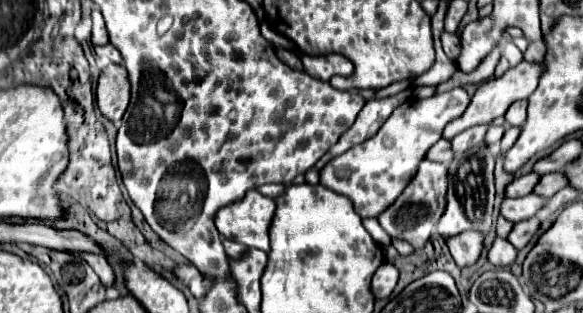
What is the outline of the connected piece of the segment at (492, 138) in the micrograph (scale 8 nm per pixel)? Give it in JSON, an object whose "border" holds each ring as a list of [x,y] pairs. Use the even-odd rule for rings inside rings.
{"border":[[[491,126],[486,133],[486,144],[496,146],[502,140],[505,132],[505,126]]]}

